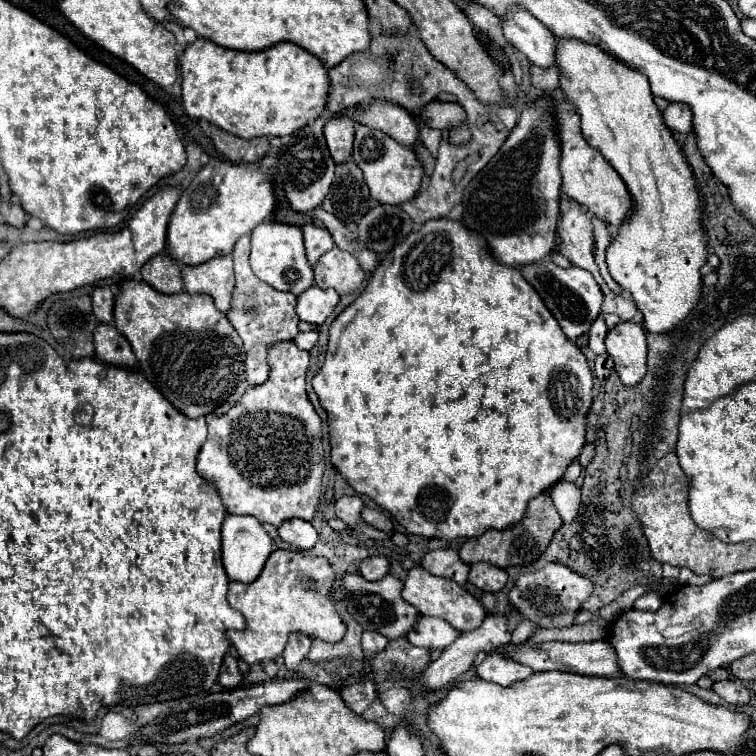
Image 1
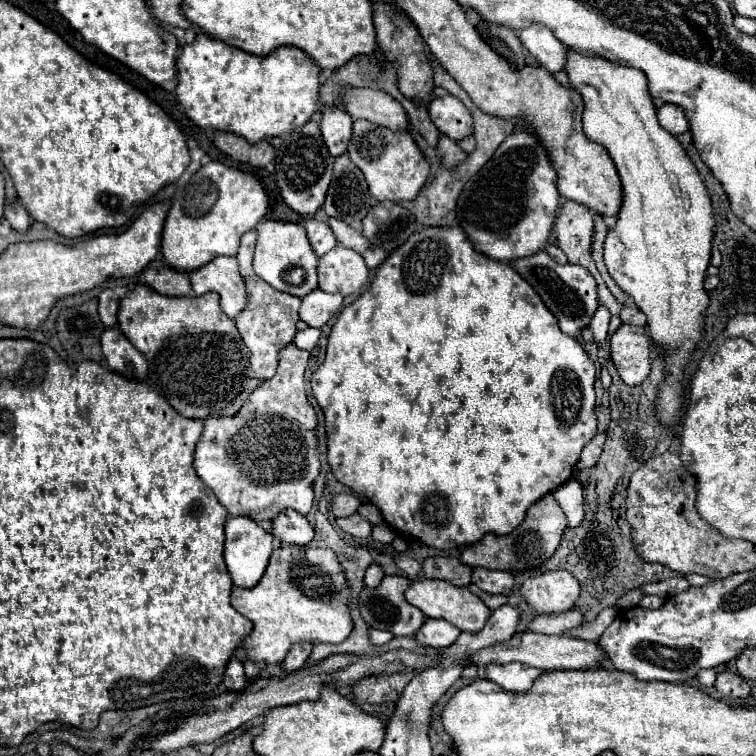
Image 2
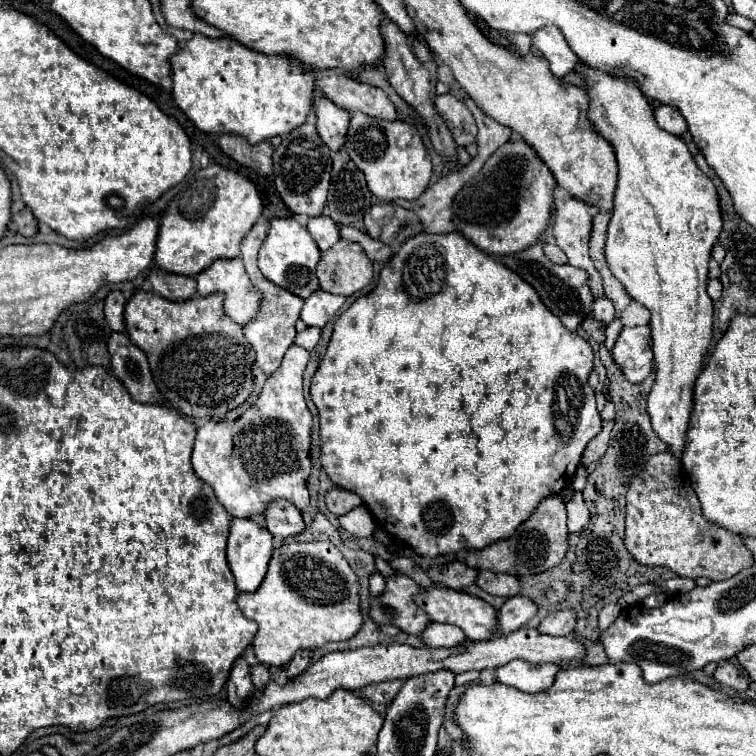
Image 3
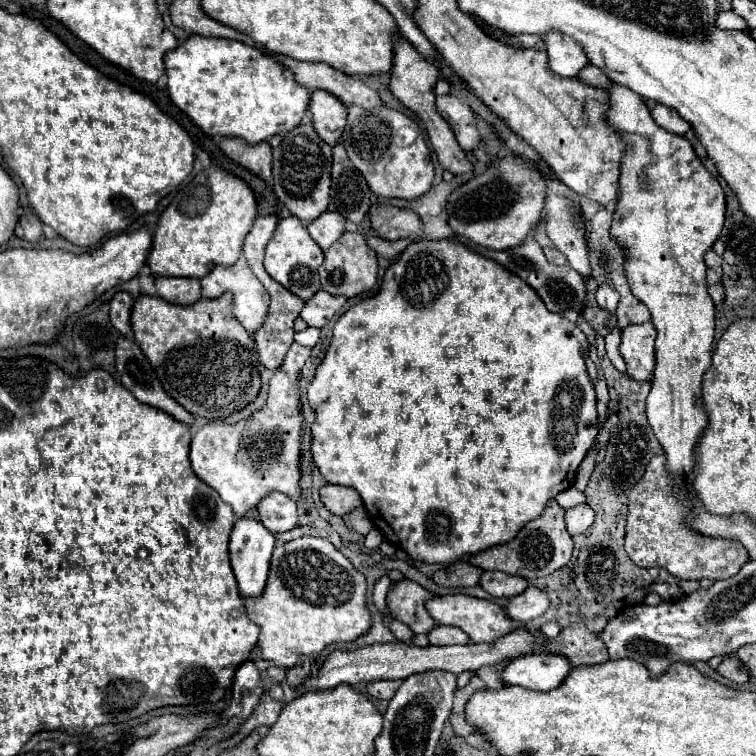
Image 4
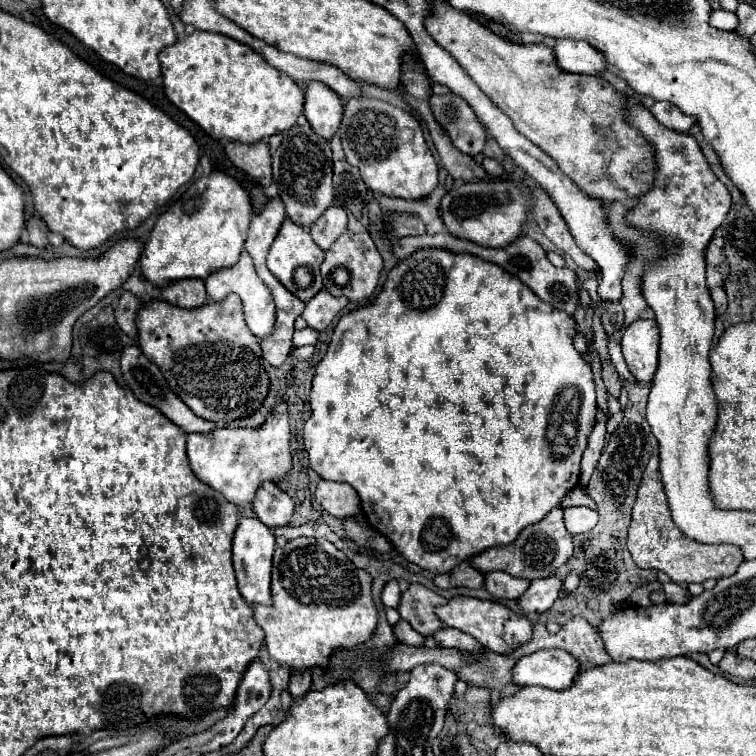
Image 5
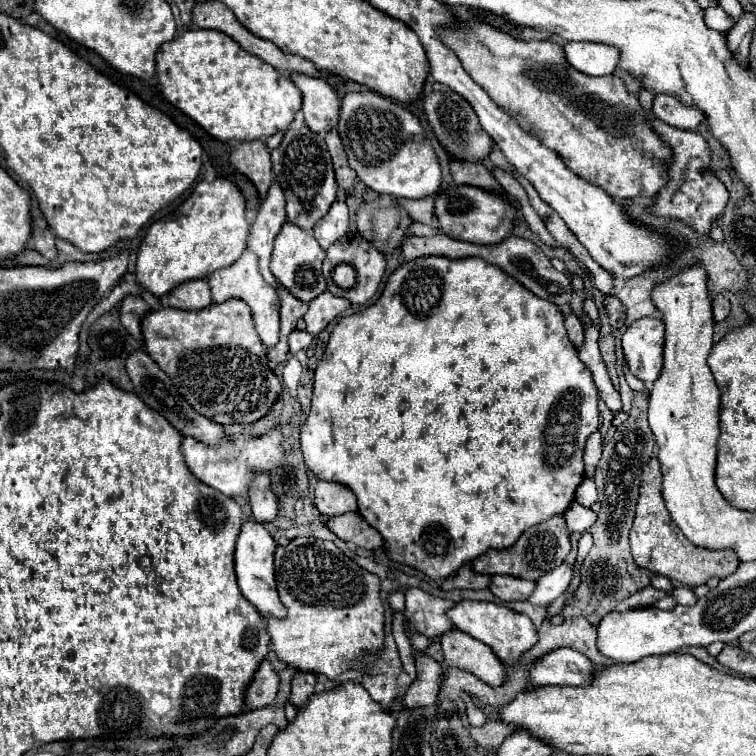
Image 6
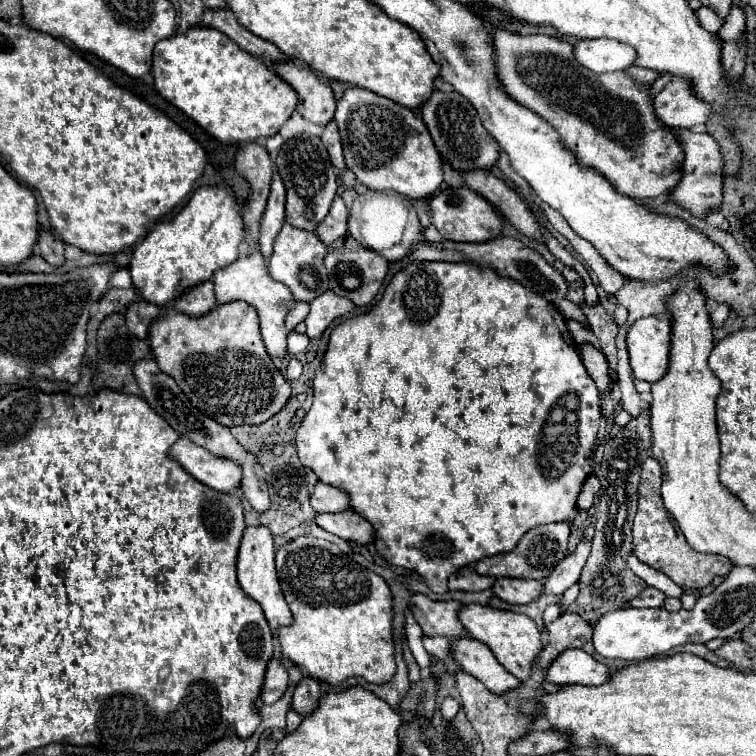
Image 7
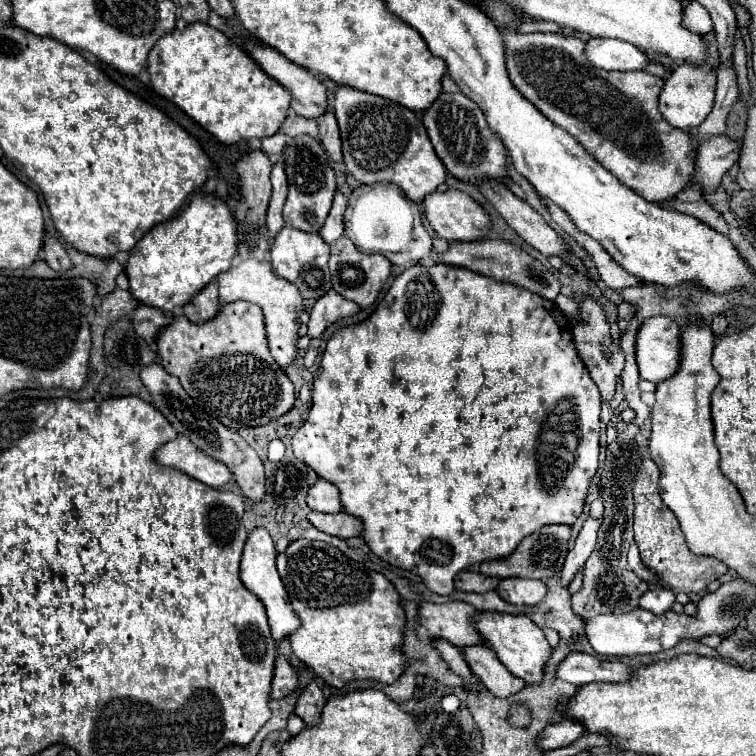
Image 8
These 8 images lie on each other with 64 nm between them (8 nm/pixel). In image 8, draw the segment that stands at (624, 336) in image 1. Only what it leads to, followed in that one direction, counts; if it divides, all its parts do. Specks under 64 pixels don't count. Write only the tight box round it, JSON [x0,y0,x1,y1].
[636,316,682,382]

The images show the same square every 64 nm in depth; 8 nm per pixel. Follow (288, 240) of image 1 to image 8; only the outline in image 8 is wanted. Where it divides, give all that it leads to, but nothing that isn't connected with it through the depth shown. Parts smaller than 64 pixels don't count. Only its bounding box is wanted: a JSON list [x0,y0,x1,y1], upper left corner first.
[270,226,332,300]

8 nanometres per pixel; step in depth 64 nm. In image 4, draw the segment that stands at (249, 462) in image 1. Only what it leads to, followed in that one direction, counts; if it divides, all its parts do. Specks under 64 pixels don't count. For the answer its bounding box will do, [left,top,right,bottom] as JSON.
[190,344,310,516]

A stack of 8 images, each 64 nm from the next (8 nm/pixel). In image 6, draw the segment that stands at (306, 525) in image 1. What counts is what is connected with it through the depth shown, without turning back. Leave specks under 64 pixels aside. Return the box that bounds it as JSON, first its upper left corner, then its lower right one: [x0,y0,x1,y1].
[248,474,278,522]

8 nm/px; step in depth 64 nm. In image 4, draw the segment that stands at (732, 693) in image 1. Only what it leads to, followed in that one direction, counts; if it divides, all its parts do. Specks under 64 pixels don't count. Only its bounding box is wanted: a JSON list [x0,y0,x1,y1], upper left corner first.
[716,654,750,684]

